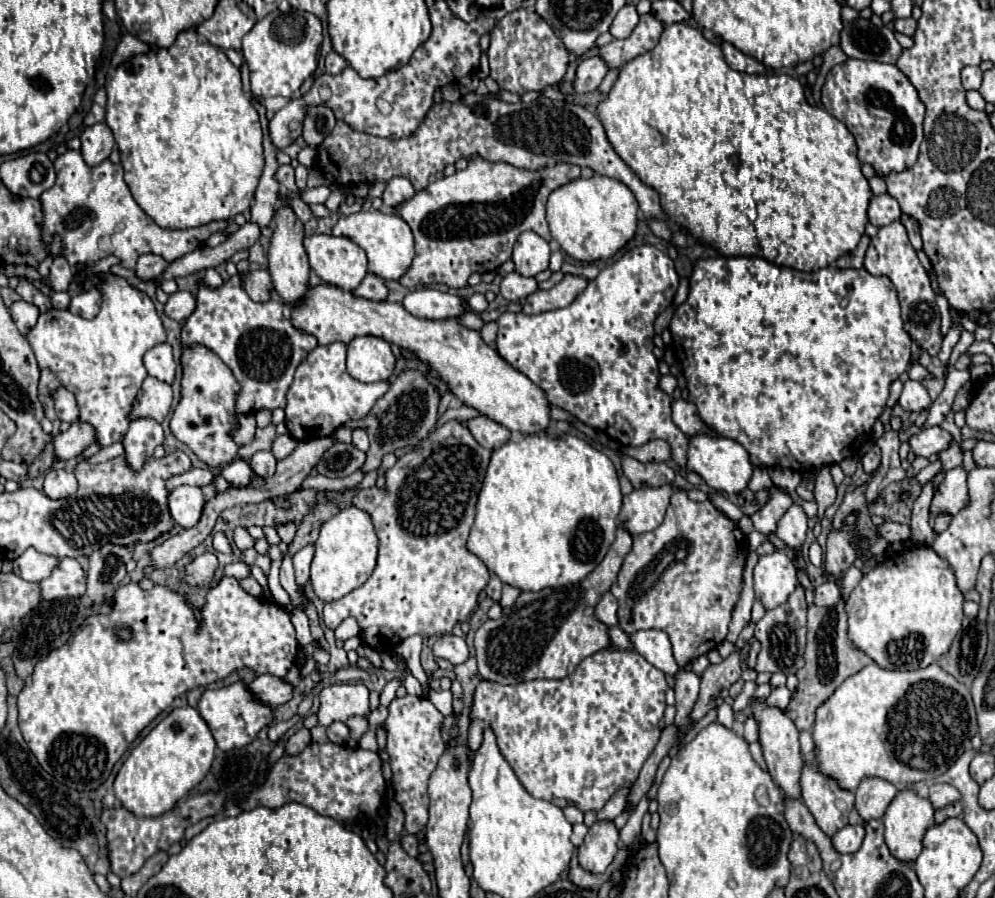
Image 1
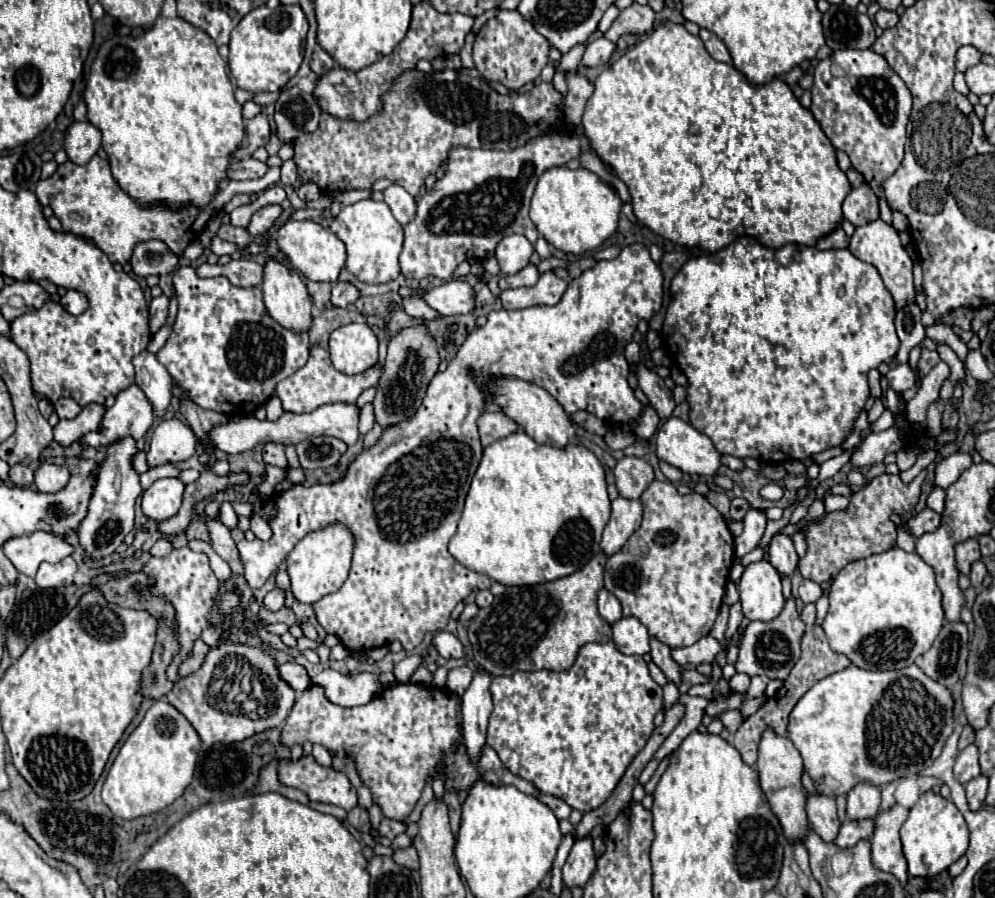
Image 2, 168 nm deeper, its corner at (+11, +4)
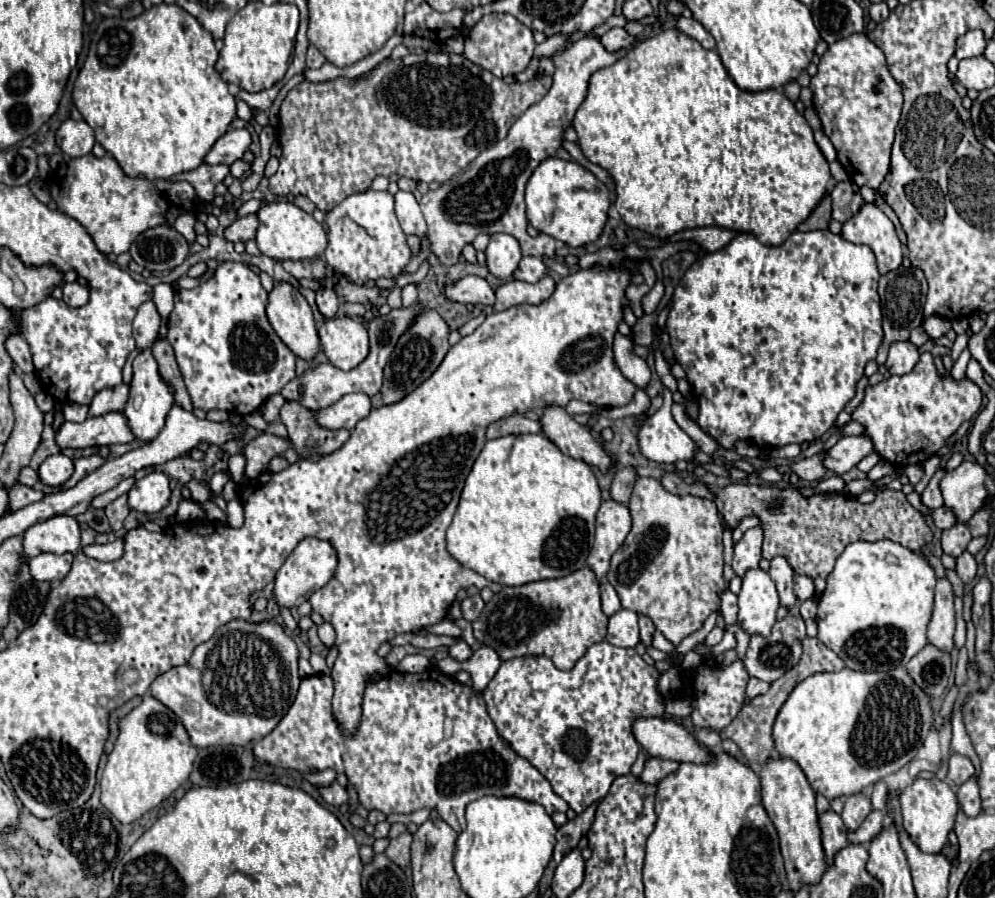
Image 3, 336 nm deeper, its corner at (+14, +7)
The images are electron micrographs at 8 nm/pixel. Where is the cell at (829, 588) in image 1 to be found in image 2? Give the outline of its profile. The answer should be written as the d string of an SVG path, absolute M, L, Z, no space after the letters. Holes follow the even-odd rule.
M804 580L802 584L800 584L800 598L802 598L802 602L804 604L808 604L808 602L816 602L820 596L822 596L822 588L820 588L820 584L816 584L816 582L812 582L812 580Z

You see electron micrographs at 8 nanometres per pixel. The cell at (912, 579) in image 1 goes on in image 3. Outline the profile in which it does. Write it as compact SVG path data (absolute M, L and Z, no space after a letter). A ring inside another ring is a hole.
M857 541L851 543L835 563L835 569L827 577L827 587L821 595L817 609L819 639L833 649L849 669L855 671L891 671L899 665L907 665L927 645L927 625L933 613L935 571L931 565L911 549L893 541Z

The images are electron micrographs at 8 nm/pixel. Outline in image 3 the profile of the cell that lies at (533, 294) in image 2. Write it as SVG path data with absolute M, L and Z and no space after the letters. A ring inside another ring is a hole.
M549 275L541 277L537 283L507 281L495 291L497 301L495 301L493 309L495 311L505 311L513 305L523 305L523 303L539 305L539 303L547 301L553 295L553 291L555 291L555 281Z

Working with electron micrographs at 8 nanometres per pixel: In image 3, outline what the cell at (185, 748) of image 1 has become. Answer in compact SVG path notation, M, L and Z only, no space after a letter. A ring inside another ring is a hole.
M145 695L141 705L137 705L119 723L119 737L109 753L99 783L101 803L121 823L133 823L189 779L195 757L197 749L191 745L181 719L177 719L177 715L153 695Z

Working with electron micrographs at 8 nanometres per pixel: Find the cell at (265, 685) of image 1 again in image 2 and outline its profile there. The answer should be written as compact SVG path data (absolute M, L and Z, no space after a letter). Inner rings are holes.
M288 662L288 664L282 664L280 666L280 676L296 690L296 692L302 692L310 686L310 676L306 672L304 666L296 664L296 662Z

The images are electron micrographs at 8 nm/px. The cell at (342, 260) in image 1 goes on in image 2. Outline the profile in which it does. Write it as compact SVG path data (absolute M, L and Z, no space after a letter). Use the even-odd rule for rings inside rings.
M288 220L276 232L276 244L280 252L290 260L292 268L302 272L308 280L314 282L336 282L340 270L346 262L346 250L340 238L336 238L328 228L312 222L312 220Z

